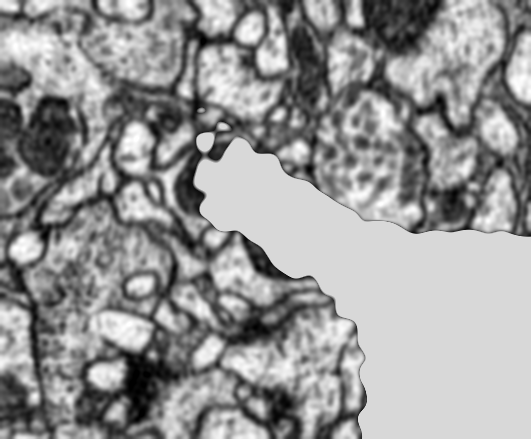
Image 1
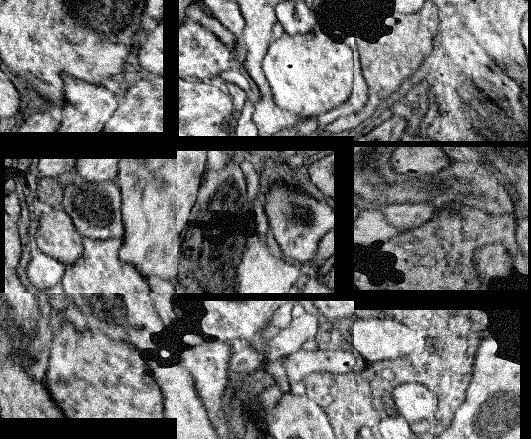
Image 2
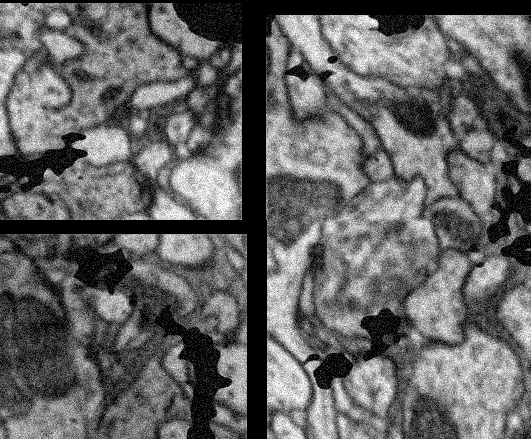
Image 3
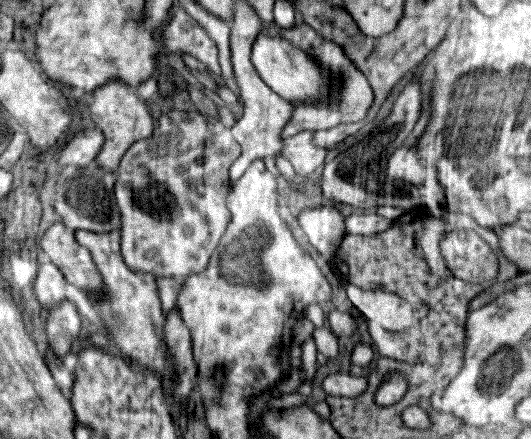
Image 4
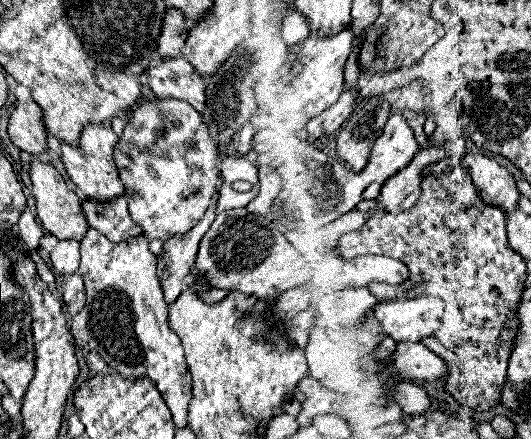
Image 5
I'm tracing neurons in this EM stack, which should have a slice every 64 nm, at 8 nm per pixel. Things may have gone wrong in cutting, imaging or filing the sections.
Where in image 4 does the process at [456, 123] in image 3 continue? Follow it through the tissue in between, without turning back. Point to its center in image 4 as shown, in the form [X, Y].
[64, 324]

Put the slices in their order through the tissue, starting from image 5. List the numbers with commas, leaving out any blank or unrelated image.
5, 1, 2, 3, 4

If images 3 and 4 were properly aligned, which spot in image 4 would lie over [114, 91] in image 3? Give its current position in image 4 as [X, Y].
[386, 397]

